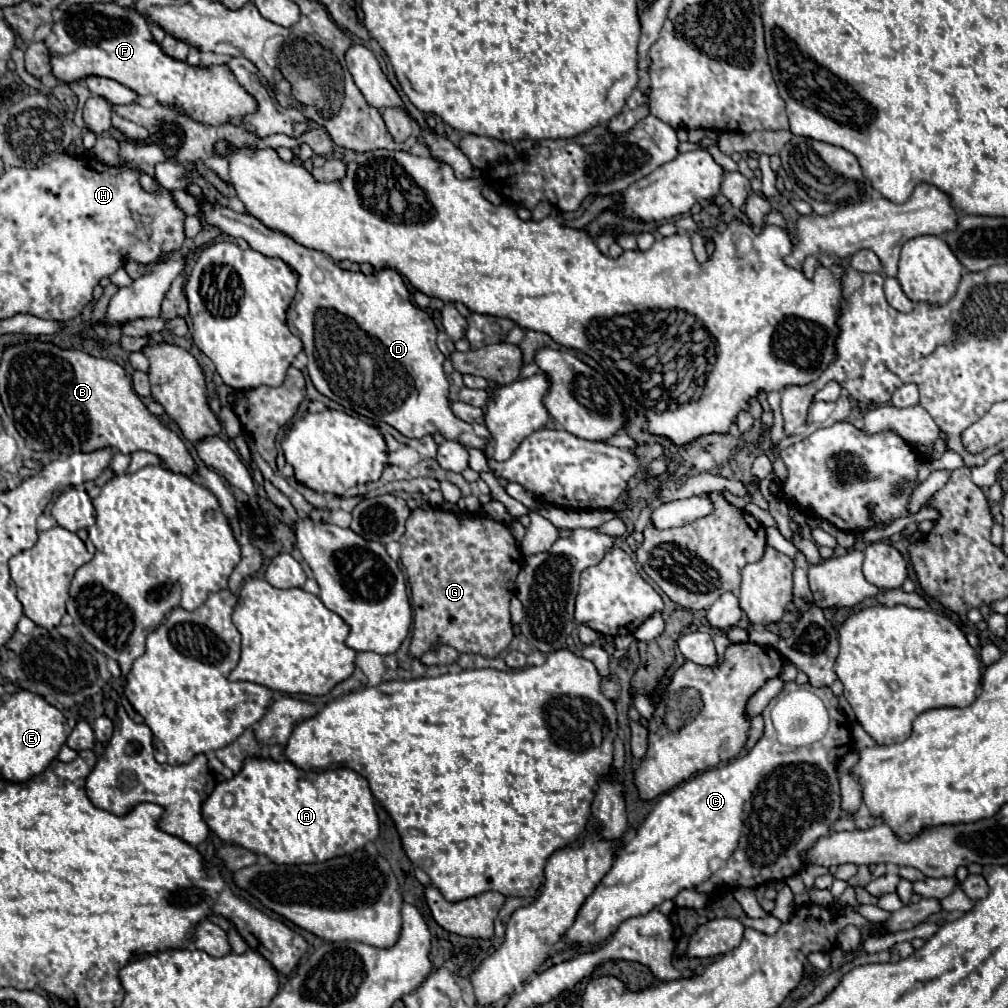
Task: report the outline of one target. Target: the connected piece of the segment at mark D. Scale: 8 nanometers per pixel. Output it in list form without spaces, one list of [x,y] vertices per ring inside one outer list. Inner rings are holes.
[[[188,183],[186,191],[196,199],[198,207],[200,207],[200,215],[208,225],[218,227],[222,233],[226,233],[230,237],[246,239],[252,249],[256,249],[268,257],[280,257],[292,271],[298,273],[300,299],[294,307],[294,311],[298,315],[294,319],[294,327],[296,327],[296,333],[302,339],[304,351],[308,355],[308,375],[310,375],[314,387],[322,395],[340,403],[346,409],[356,411],[358,415],[364,415],[368,419],[378,419],[378,421],[392,425],[404,437],[420,439],[424,435],[440,433],[444,439],[460,441],[460,445],[464,445],[464,449],[476,447],[476,449],[484,451],[484,441],[488,441],[488,429],[484,429],[482,423],[476,423],[476,425],[466,423],[450,411],[448,379],[442,369],[444,355],[436,347],[438,329],[436,329],[432,317],[424,309],[412,305],[410,291],[408,291],[400,273],[396,273],[394,269],[382,269],[372,275],[344,271],[336,263],[332,263],[328,255],[308,249],[284,233],[268,229],[256,217],[246,215],[246,213],[236,213],[230,207],[222,207],[218,203],[208,201],[196,183]]]

